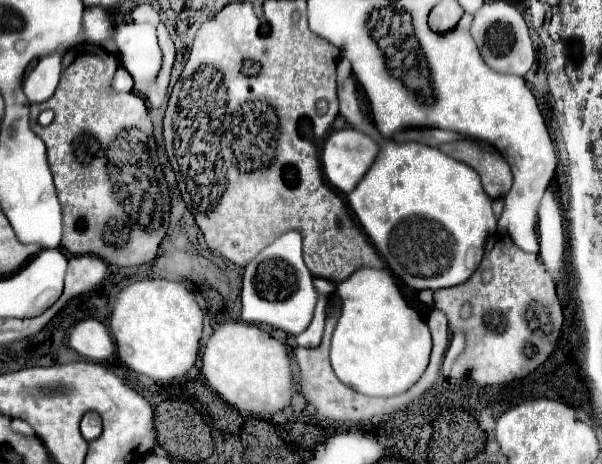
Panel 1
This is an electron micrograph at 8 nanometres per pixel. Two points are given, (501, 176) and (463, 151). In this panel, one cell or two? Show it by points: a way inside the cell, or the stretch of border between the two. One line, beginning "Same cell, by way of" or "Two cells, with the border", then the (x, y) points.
Same cell, by way of (483, 162)

